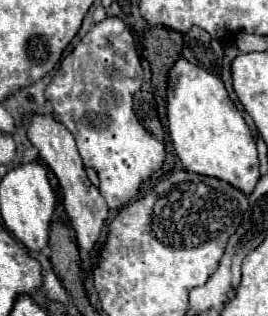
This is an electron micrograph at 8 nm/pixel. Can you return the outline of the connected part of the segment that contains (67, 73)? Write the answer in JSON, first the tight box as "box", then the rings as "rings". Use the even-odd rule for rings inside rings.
{"box":[46,17,164,209],"rings":[[[106,17],[84,35],[46,87],[54,117],[72,131],[84,165],[98,173],[98,189],[112,209],[128,205],[140,183],[164,163],[164,145],[134,115],[132,97],[141,86],[141,59],[130,29],[122,19]]]}

